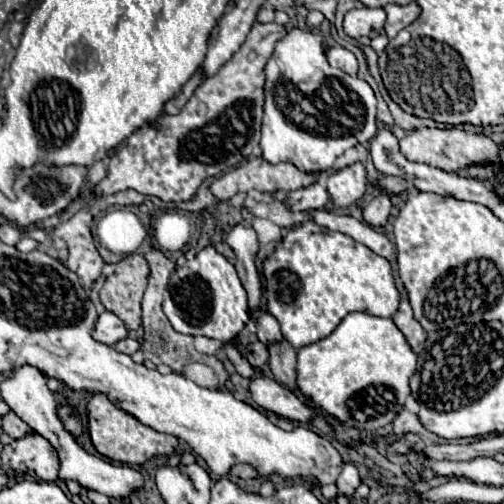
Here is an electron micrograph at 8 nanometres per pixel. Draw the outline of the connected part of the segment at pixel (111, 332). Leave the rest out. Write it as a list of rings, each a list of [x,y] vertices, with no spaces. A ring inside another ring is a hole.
[[[103,311],[99,313],[97,317],[97,323],[93,327],[93,337],[101,343],[107,343],[107,345],[113,345],[115,341],[127,337],[127,329],[123,325],[123,321],[111,313],[111,311]]]

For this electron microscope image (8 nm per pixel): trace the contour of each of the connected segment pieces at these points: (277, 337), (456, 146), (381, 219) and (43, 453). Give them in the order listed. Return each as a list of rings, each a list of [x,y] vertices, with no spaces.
[[[261,313],[257,315],[257,337],[261,343],[265,345],[273,345],[279,343],[283,339],[279,323],[275,317],[271,317],[269,313]]]
[[[451,127],[451,129],[415,129],[413,133],[405,135],[399,141],[399,145],[401,145],[401,153],[409,161],[427,163],[427,165],[443,169],[447,173],[461,173],[469,165],[501,163],[499,147],[487,135],[467,133],[467,131],[457,129],[457,127]]]
[[[379,193],[377,197],[373,197],[373,201],[363,209],[363,217],[369,225],[373,227],[383,227],[387,223],[387,217],[389,217],[389,211],[391,211],[391,201],[389,201],[389,195],[387,193]]]
[[[27,433],[23,439],[13,439],[1,451],[3,465],[9,465],[17,477],[35,471],[43,481],[57,481],[60,462],[57,451],[39,433]]]

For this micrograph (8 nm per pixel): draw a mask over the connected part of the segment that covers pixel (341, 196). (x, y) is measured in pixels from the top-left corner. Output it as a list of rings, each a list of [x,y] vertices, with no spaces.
[[[351,163],[343,169],[331,171],[325,179],[325,187],[337,207],[349,207],[357,203],[367,189],[367,171],[363,163]]]

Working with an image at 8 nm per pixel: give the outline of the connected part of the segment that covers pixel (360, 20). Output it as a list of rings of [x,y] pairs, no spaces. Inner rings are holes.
[[[355,7],[345,15],[343,29],[349,37],[357,39],[361,35],[369,35],[373,29],[381,31],[383,25],[385,25],[385,11],[383,9]]]

